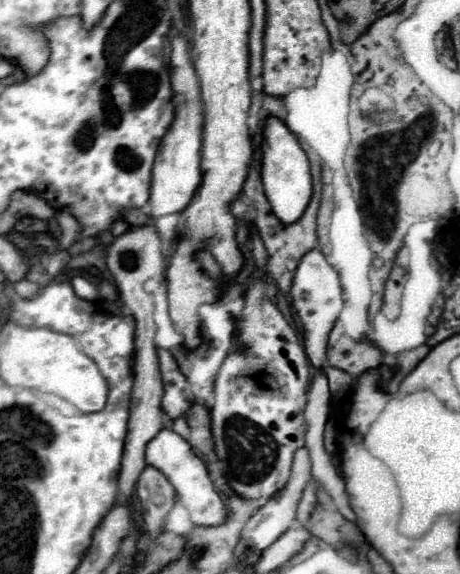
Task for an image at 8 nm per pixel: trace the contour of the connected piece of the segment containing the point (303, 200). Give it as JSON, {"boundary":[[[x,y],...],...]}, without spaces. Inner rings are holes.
{"boundary":[[[267,117],[263,127],[263,167],[261,167],[261,179],[265,187],[265,195],[273,207],[273,213],[283,223],[297,221],[313,193],[311,187],[311,173],[309,173],[309,159],[305,151],[299,147],[297,137],[289,133],[289,127],[279,117]]]}

